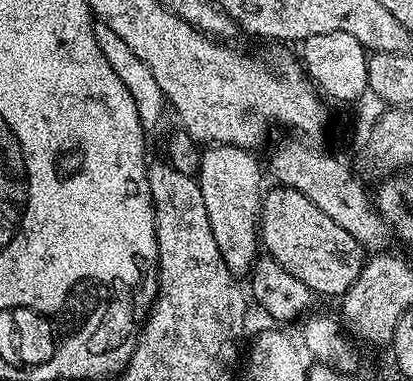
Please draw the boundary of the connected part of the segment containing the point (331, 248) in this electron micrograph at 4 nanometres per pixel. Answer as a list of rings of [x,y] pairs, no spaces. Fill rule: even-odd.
[[[280,184],[275,188],[262,195],[259,211],[262,249],[270,258],[277,260],[285,272],[293,272],[293,276],[310,288],[312,294],[342,296],[363,270],[364,247],[353,240],[341,224],[329,220],[329,216],[325,216],[325,212],[321,212],[321,208],[301,192]]]

